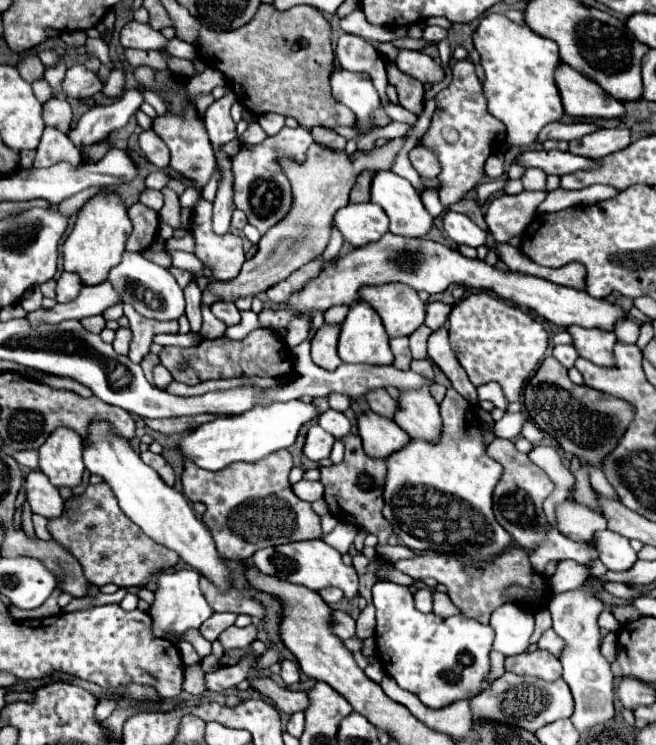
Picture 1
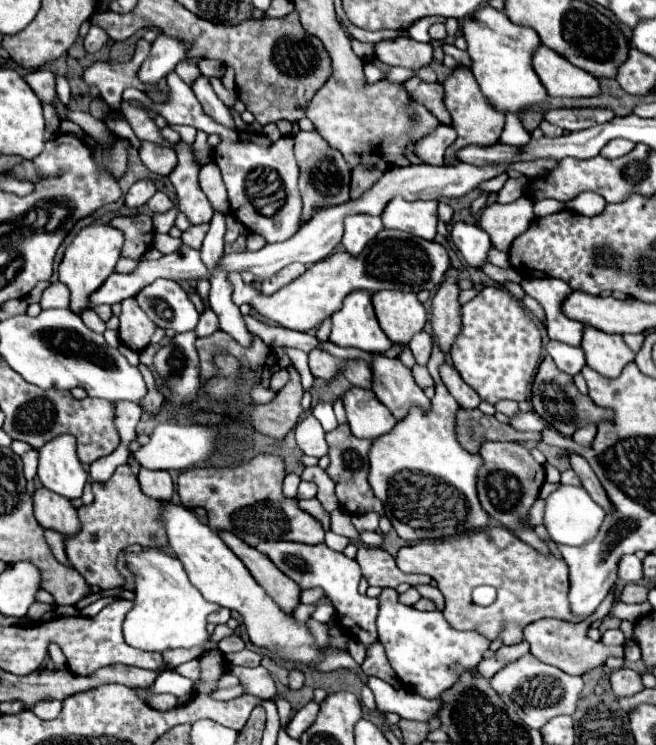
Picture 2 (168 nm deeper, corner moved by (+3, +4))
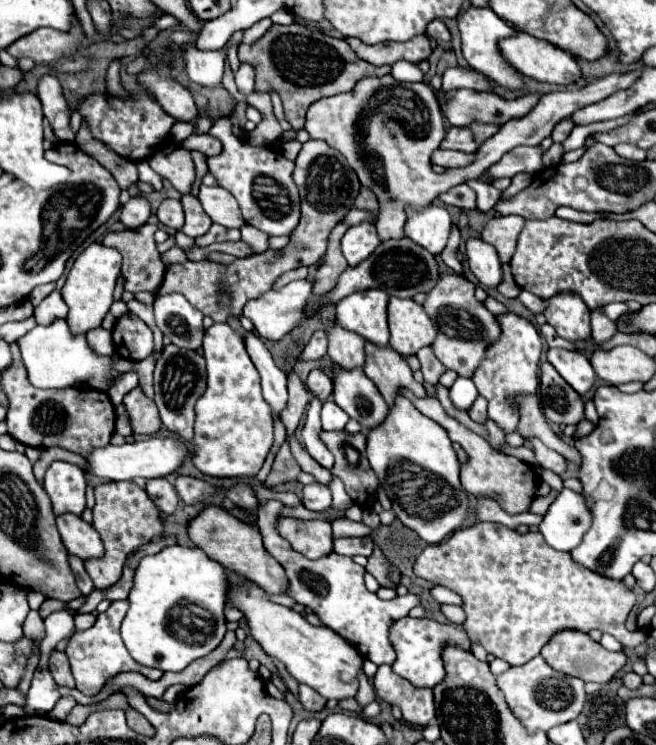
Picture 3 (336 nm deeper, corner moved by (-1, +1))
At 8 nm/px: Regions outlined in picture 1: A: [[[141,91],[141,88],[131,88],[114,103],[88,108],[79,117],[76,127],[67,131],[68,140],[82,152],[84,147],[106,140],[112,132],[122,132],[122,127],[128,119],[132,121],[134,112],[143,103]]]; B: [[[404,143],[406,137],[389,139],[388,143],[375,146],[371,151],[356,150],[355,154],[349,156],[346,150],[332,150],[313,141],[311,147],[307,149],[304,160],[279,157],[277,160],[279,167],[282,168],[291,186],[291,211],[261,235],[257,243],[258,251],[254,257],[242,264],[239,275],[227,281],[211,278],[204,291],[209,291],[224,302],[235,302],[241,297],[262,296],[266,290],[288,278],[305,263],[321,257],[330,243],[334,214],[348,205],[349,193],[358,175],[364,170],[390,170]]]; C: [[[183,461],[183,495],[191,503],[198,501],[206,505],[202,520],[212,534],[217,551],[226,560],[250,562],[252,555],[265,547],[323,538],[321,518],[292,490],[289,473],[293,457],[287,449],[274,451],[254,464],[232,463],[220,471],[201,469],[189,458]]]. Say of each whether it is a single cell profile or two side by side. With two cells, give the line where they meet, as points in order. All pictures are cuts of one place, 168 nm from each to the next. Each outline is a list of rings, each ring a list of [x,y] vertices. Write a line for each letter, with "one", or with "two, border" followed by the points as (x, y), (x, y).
A: one
B: one
C: one

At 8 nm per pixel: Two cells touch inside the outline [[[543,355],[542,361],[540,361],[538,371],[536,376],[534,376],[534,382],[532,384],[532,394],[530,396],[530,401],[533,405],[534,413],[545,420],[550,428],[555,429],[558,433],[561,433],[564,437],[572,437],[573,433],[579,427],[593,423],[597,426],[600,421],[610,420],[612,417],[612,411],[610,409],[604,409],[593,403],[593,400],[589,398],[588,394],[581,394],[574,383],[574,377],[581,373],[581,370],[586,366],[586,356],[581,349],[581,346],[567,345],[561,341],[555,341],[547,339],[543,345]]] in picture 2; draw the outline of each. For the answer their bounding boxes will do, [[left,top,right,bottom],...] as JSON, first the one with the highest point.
[[543,339,586,377],[530,354,612,437]]

